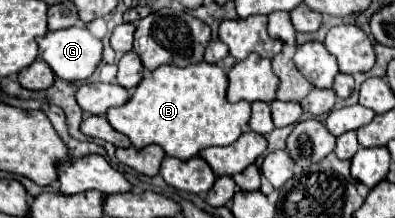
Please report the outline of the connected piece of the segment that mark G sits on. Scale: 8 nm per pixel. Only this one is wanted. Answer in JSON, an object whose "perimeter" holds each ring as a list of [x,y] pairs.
{"perimeter":[[[86,27],[48,31],[38,45],[40,57],[66,81],[86,81],[102,59],[102,43]]]}

